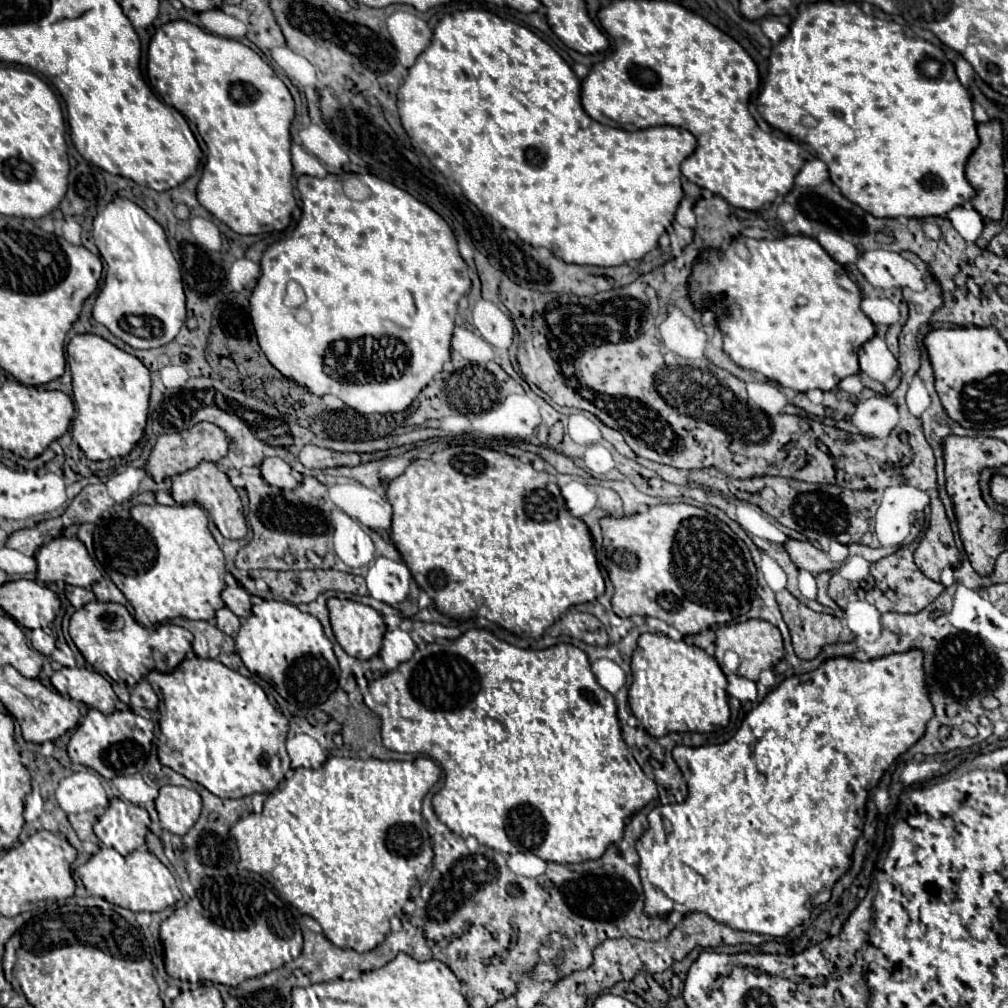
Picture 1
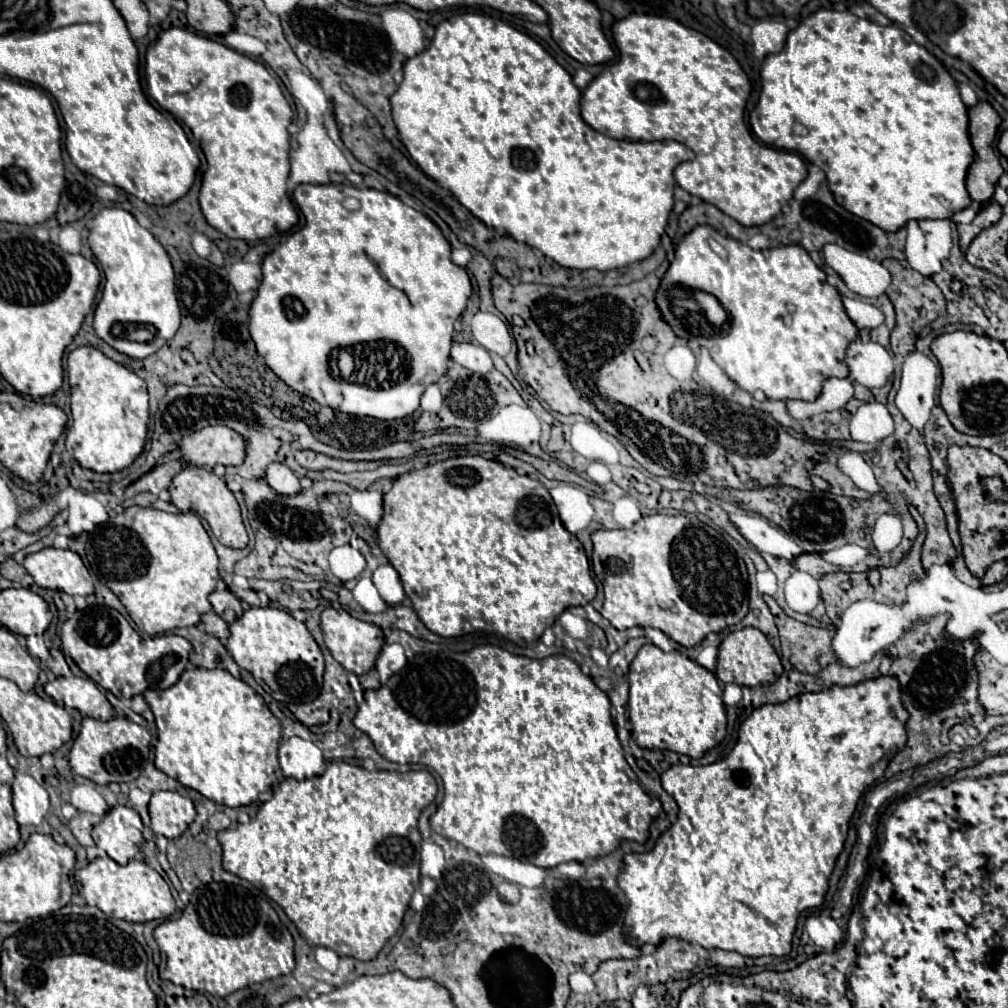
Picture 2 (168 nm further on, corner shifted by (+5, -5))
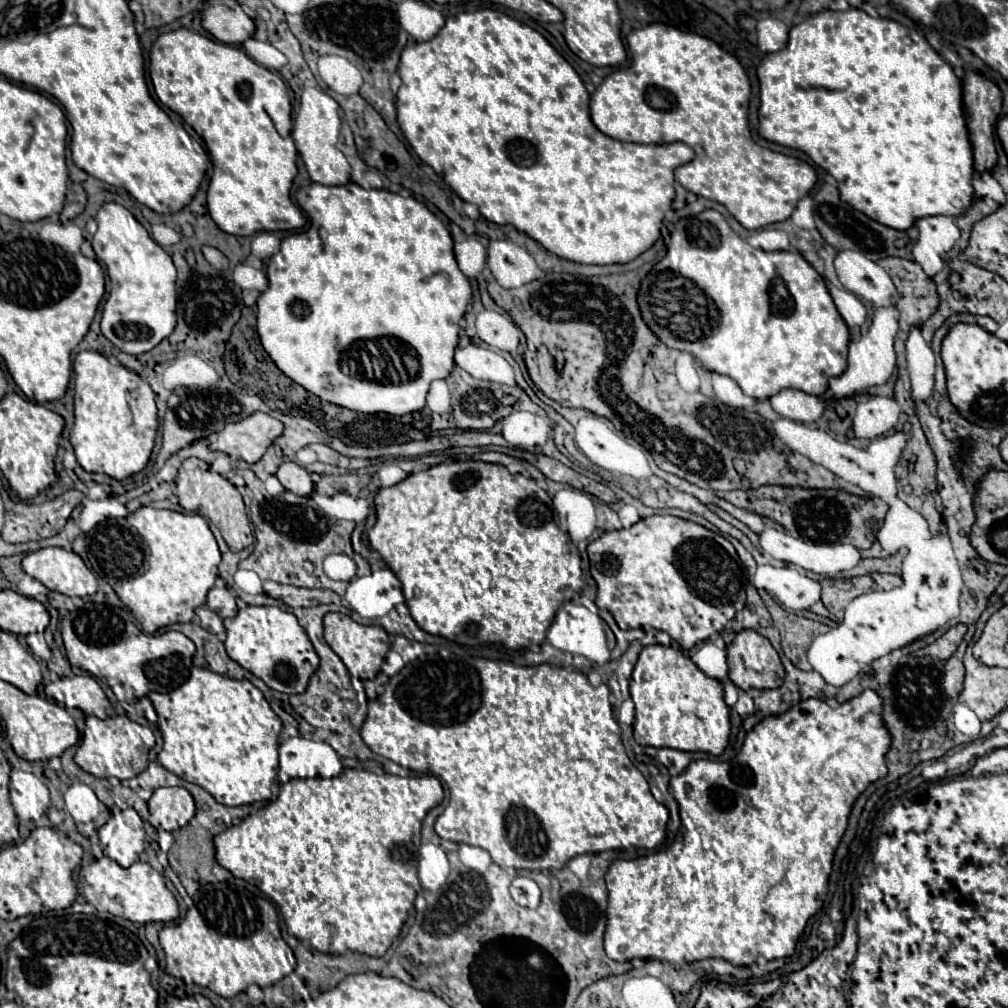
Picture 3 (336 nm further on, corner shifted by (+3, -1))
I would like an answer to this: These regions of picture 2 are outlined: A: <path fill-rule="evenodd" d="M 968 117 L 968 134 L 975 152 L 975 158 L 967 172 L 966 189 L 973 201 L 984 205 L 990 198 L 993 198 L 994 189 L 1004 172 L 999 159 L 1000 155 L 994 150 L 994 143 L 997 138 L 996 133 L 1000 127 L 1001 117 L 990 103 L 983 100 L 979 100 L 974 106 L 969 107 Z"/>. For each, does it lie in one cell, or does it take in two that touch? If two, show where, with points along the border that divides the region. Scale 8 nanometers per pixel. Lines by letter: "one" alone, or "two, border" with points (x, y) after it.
A: one

